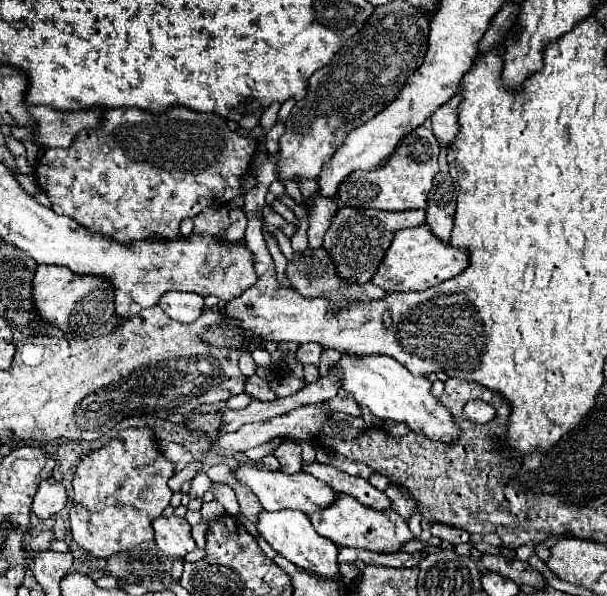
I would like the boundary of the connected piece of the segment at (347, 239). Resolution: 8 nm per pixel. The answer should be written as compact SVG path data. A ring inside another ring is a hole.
M342 206L334 214L330 228L326 230L322 248L332 258L332 264L336 266L336 274L342 280L352 280L356 284L366 284L372 280L374 272L378 270L388 244L394 238L396 230L402 228L414 228L420 226L426 220L424 210L404 210L404 212L384 212L384 210L366 210L366 208L354 208L354 206Z

